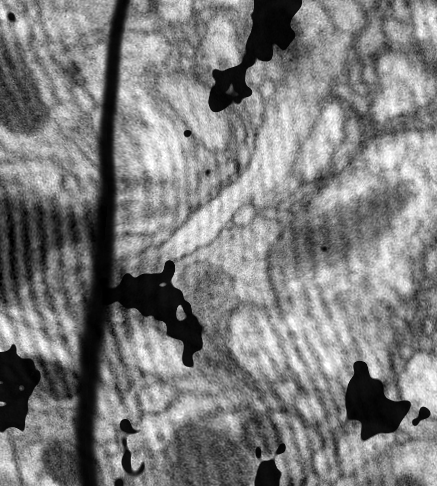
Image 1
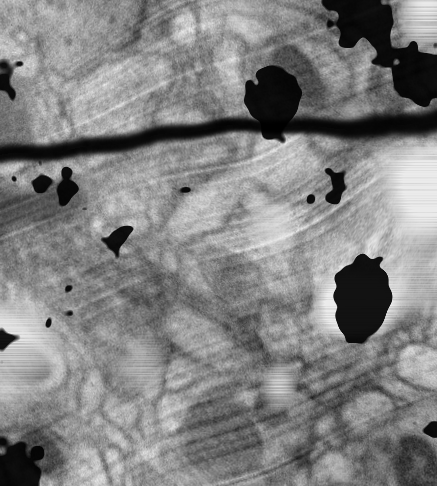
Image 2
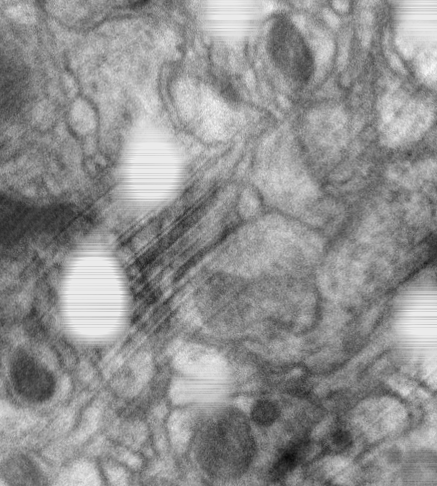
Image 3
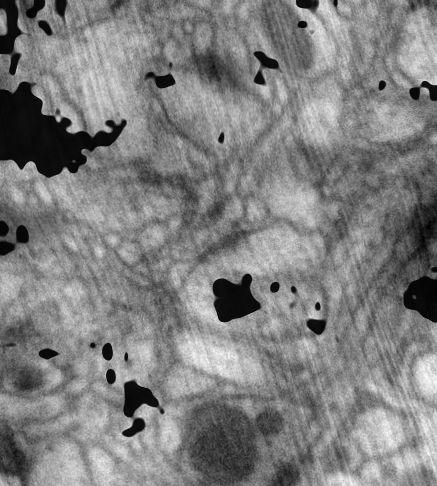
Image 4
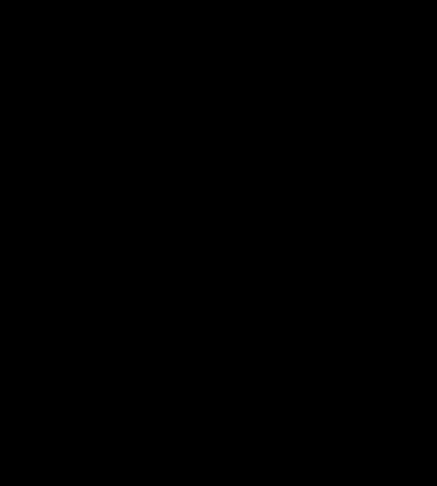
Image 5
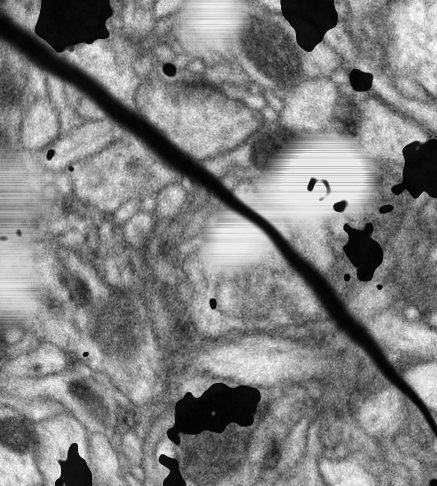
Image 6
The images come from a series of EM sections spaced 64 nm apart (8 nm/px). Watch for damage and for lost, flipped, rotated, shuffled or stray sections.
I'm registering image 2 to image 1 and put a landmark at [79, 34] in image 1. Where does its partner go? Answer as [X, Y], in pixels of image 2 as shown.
[77, 66]

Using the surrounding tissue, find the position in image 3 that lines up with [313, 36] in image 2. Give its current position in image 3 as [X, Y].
[307, 9]

